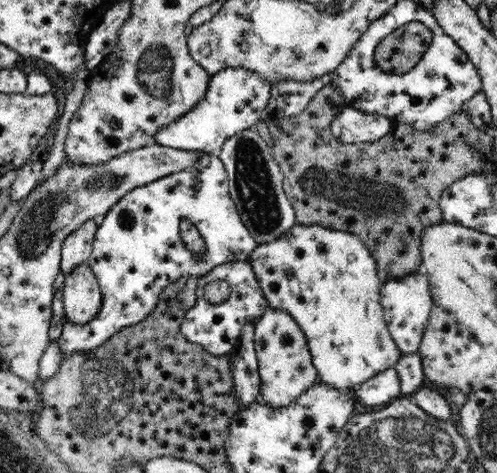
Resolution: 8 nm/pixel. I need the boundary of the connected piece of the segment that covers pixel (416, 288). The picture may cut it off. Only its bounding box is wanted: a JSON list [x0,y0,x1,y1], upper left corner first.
[380,271,433,356]

